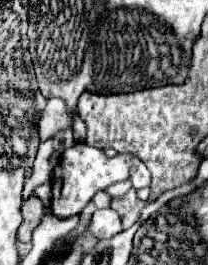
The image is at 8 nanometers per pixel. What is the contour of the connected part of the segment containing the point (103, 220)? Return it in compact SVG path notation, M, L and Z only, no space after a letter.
M111 208L95 210L93 216L91 216L89 232L91 232L97 240L113 238L115 234L121 232L121 218L119 218L119 214L117 214L115 210L111 210Z

